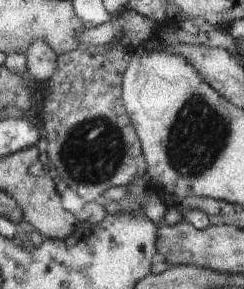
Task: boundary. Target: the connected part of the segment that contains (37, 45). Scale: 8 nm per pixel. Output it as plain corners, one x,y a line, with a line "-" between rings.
34,41
24,54
28,73
36,79
36,83
42,84
52,77
59,55
52,51
52,47
46,41

